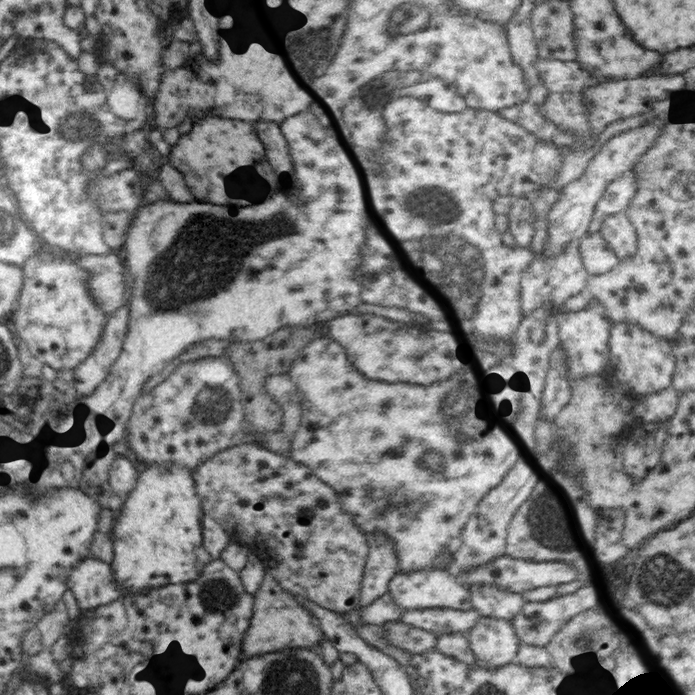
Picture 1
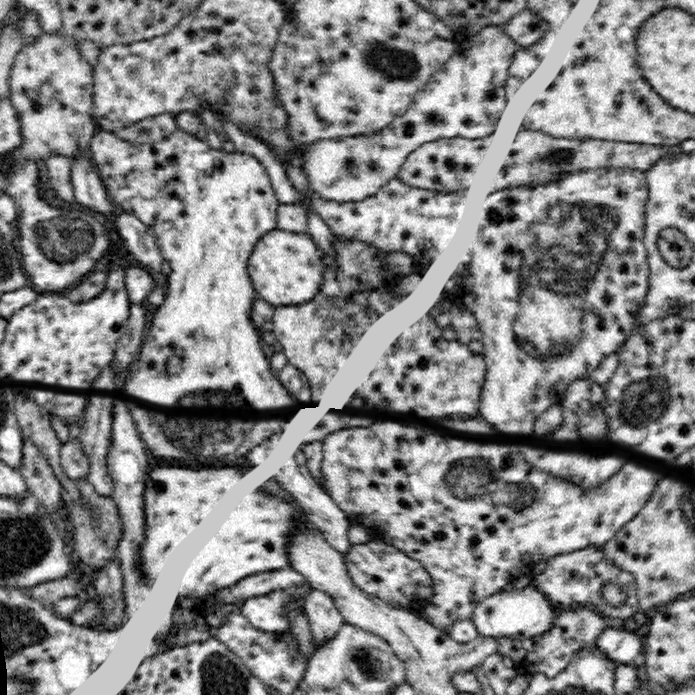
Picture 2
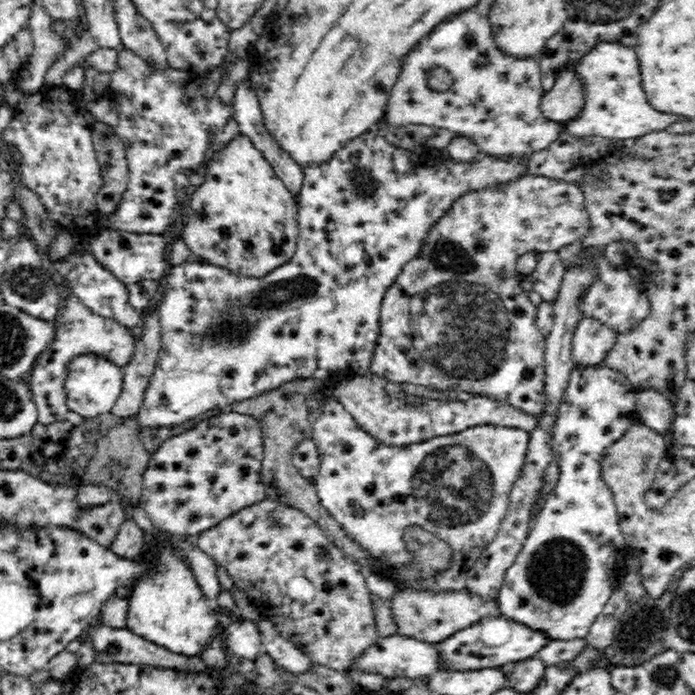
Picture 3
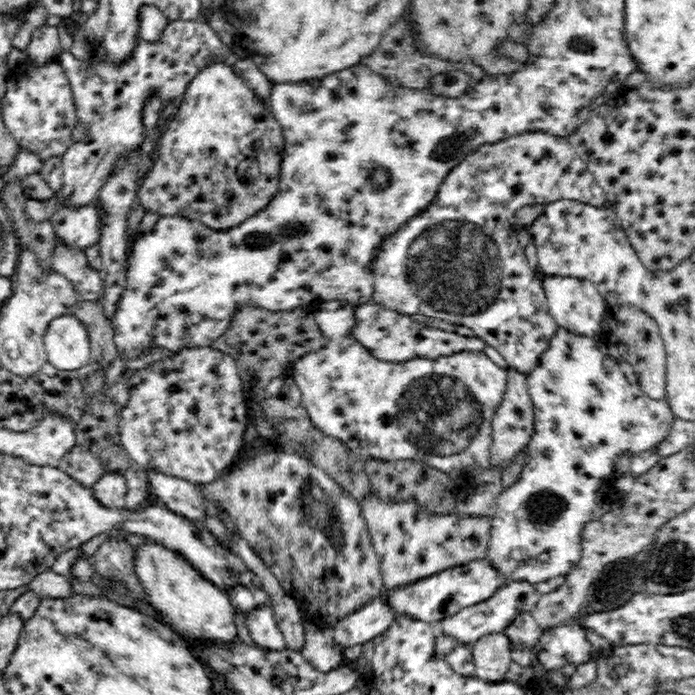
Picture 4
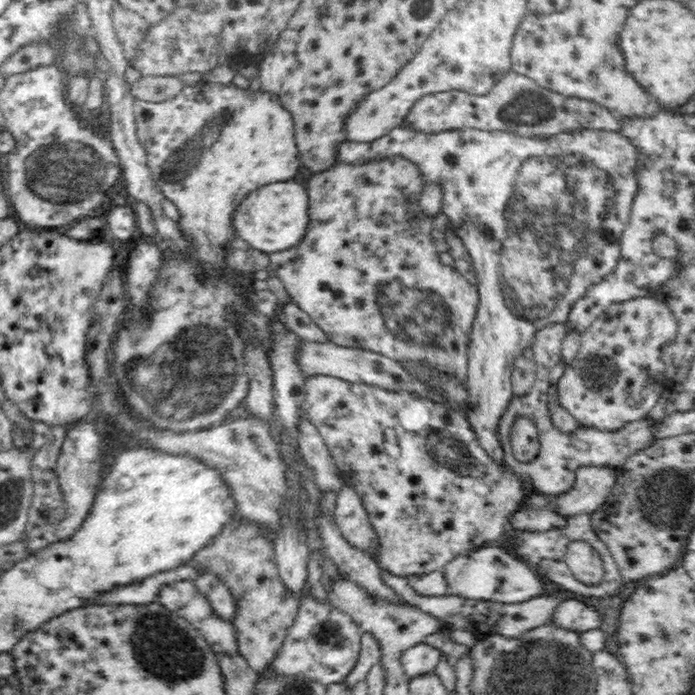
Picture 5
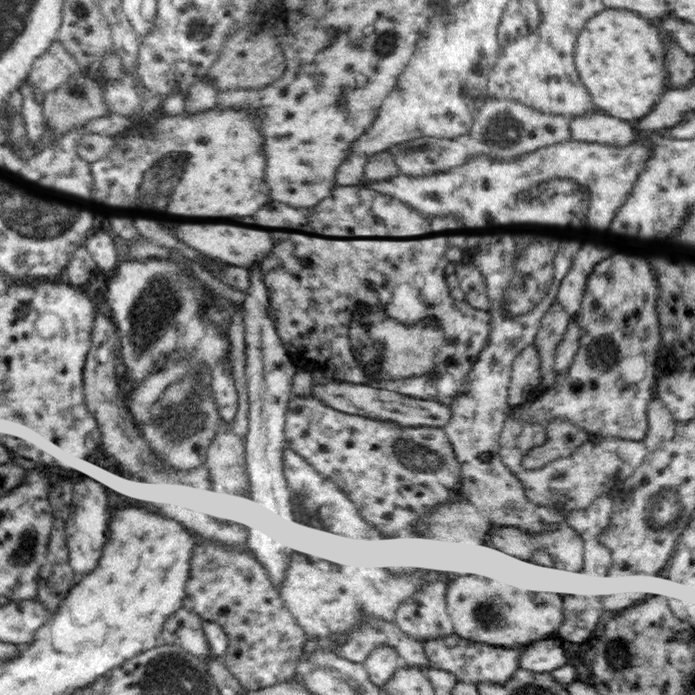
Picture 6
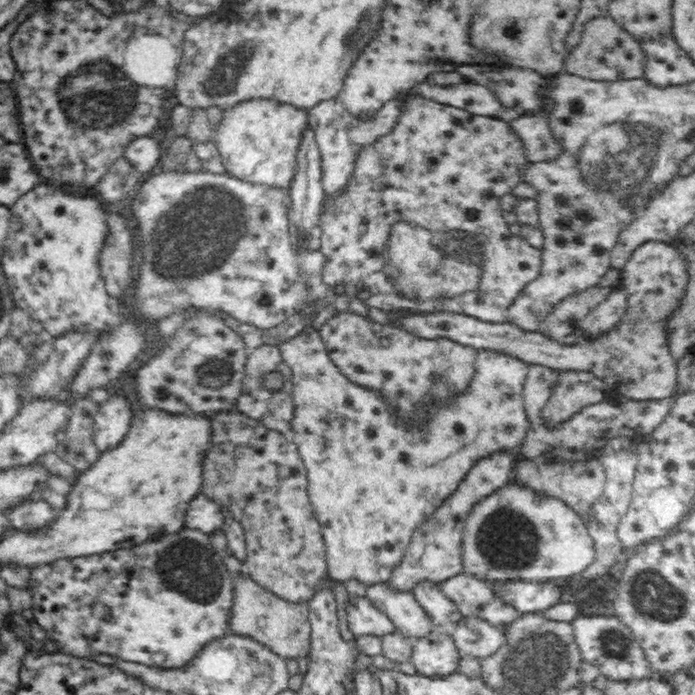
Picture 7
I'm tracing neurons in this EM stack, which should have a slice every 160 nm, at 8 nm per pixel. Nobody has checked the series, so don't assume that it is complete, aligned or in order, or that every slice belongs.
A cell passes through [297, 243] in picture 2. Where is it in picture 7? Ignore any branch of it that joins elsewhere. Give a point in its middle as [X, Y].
[261, 140]

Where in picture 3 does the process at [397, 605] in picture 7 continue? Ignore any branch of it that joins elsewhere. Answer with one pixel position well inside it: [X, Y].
[396, 657]

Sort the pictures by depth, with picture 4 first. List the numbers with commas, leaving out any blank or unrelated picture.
4, 3, 1, 7, 6, 5, 2

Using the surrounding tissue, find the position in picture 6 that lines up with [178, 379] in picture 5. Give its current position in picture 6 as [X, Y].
[169, 413]

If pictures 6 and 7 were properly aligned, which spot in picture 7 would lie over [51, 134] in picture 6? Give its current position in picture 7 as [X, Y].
[143, 2]

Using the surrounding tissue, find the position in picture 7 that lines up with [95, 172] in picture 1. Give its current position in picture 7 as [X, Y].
[107, 130]

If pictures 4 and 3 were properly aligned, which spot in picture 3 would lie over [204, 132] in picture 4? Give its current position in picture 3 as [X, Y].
[231, 187]

